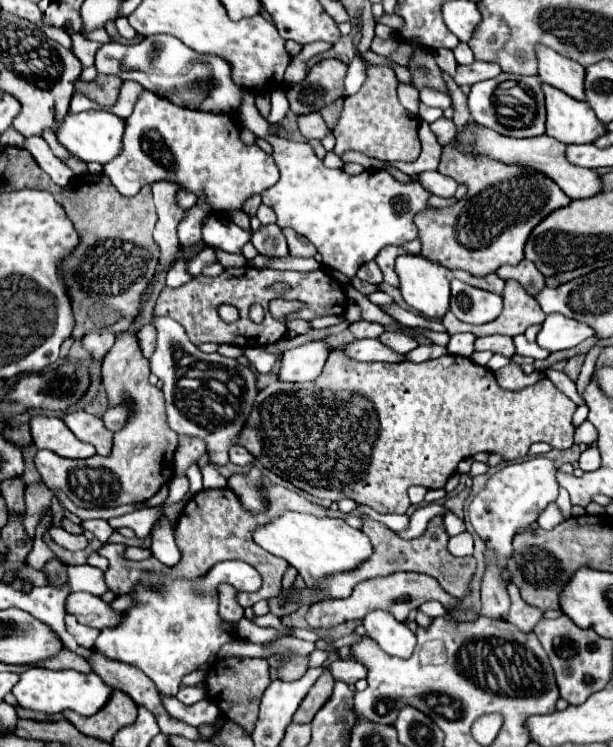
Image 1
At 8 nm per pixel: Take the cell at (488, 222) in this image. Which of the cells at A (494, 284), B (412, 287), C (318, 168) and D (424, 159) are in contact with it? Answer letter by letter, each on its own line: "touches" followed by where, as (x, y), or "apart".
A: touches (473, 274)
B: touches (435, 261)
C: touches (414, 221)
D: touches (440, 158)

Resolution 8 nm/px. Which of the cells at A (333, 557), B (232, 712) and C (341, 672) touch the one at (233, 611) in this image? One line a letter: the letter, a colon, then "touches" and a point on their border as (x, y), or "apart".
A: apart
B: apart
C: apart

